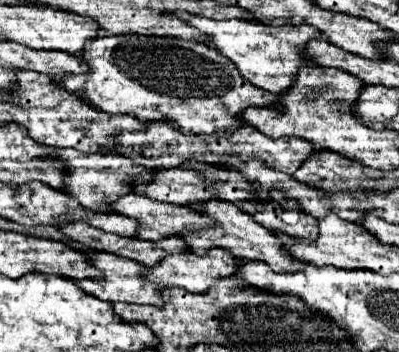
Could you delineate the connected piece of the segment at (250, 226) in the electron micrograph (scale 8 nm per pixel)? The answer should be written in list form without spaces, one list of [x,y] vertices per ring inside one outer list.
[[[209,202],[209,206],[193,206],[193,210],[197,210],[201,214],[209,214],[209,218],[213,218],[217,222],[217,226],[213,226],[213,230],[207,230],[205,234],[185,234],[185,242],[189,244],[193,254],[207,254],[211,248],[225,248],[241,260],[243,258],[261,260],[261,262],[269,264],[275,272],[299,272],[305,266],[305,262],[293,258],[283,248],[283,242],[273,232],[269,232],[267,228],[257,224],[247,212],[239,210],[231,202]]]

